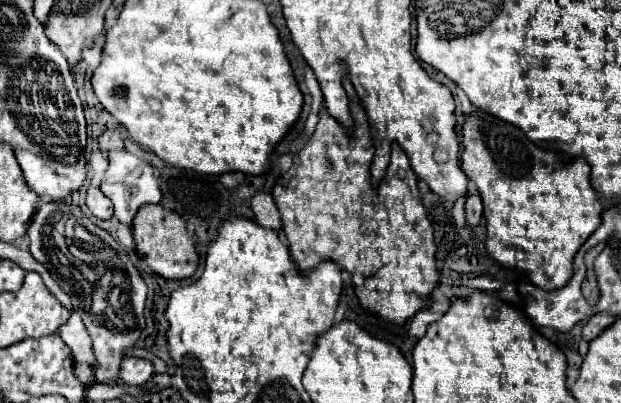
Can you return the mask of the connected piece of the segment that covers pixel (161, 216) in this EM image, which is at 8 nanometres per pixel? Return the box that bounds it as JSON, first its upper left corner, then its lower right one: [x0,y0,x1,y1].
[133,203,199,279]

